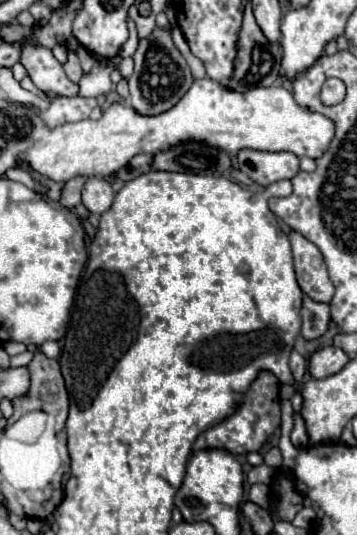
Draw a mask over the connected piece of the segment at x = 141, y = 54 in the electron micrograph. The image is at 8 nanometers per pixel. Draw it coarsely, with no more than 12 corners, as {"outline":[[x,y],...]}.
{"outline":[[170,28],[140,40],[130,106],[156,116],[192,86]]}

